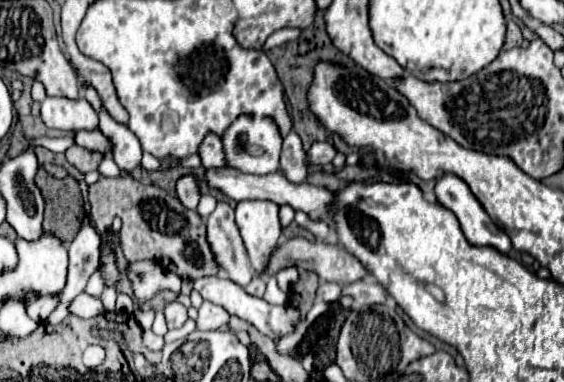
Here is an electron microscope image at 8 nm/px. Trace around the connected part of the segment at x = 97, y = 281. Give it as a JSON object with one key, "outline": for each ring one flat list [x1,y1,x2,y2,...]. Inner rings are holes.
{"outline":[[95,273,91,279,89,279,89,283,87,283,87,289,85,289,91,297,101,297,101,293,103,293,103,281,101,281,101,275,99,273]]}

